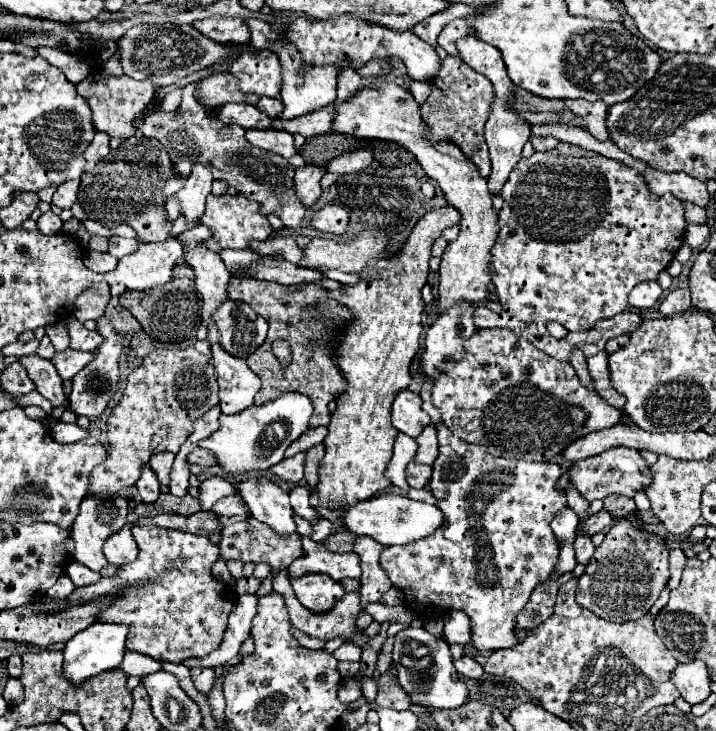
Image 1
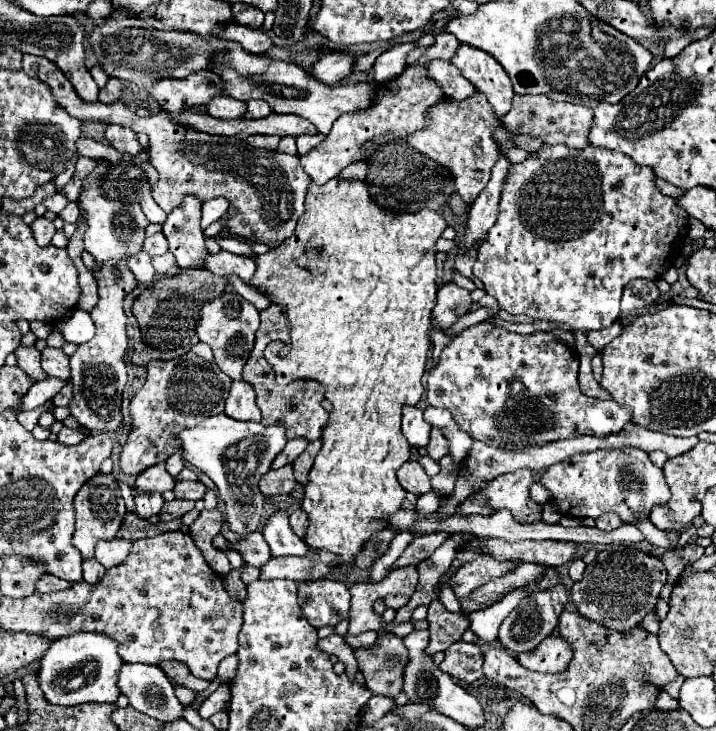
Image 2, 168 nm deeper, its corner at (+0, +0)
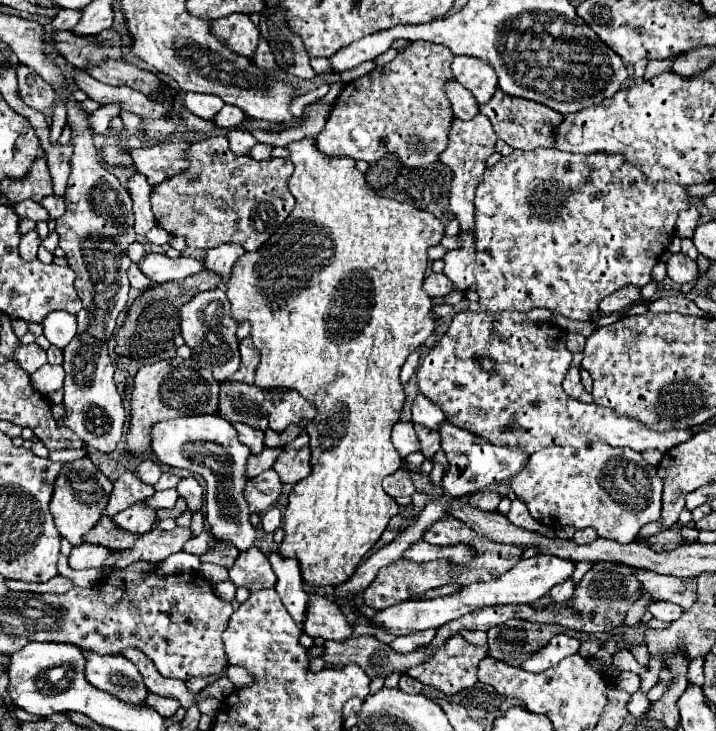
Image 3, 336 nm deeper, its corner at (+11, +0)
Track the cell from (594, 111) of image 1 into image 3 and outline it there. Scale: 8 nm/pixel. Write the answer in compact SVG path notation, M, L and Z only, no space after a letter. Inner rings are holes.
M497 90L495 96L487 104L481 104L479 110L491 120L497 136L503 142L507 142L511 148L519 148L519 150L535 150L539 146L551 148L553 146L553 130L557 130L557 126L561 124L561 118L563 118L563 114L559 114L557 110L551 110L533 100L501 94L501 90Z

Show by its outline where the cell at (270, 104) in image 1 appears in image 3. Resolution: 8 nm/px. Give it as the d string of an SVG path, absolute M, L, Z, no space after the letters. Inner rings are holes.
M223 106L223 110L213 118L213 122L221 128L235 128L237 122L243 122L245 114L241 114L241 110L237 110L237 106Z

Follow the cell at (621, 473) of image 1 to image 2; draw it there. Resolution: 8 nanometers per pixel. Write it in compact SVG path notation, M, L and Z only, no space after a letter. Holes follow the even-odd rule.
M614 448L574 454L564 462L552 464L542 476L540 484L548 490L550 502L562 516L570 518L598 518L604 512L614 512L624 524L636 524L650 516L654 506L670 500L670 488L664 474L654 466L648 454L640 448Z

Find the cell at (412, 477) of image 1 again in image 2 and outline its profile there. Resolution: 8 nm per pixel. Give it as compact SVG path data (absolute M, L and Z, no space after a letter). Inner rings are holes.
M414 460L402 464L402 466L398 468L396 476L398 476L400 486L402 486L406 492L412 492L412 494L416 494L416 496L422 496L424 492L428 492L428 490L432 488L432 486L430 486L430 476L428 476L426 470L424 470L418 462L414 462Z

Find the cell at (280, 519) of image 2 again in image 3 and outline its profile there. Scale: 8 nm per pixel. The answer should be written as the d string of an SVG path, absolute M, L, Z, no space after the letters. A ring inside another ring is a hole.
M279 552L269 554L269 562L273 566L273 572L277 574L275 590L289 610L289 614L295 618L299 628L303 628L305 620L305 608L307 608L307 592L305 582L301 578L299 562L293 558L283 558Z

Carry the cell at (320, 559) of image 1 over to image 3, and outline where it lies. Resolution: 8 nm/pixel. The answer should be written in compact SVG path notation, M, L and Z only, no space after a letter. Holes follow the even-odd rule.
M251 546L247 552L239 554L233 568L229 568L229 578L231 578L231 582L235 582L235 586L243 586L249 592L275 586L273 568L271 568L267 556L255 546Z

